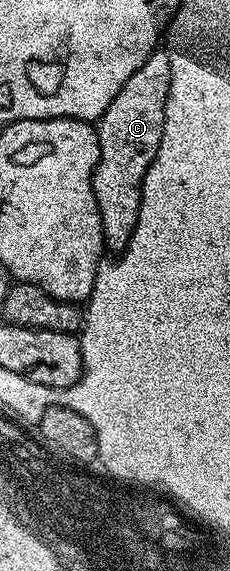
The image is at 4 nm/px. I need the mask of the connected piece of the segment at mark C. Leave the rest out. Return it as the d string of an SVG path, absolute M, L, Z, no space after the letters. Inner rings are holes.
M156 49L148 57L148 61L144 61L144 65L140 65L140 69L136 69L136 73L132 73L132 77L128 77L128 81L124 81L124 89L120 89L120 93L116 93L116 101L112 101L112 105L108 105L108 109L104 109L104 113L96 120L100 157L98 166L94 169L94 196L100 213L104 247L107 252L121 253L125 251L130 234L134 231L140 211L142 182L156 157L156 149L160 145L164 133L164 109L166 108L169 84L168 57L165 50Z

